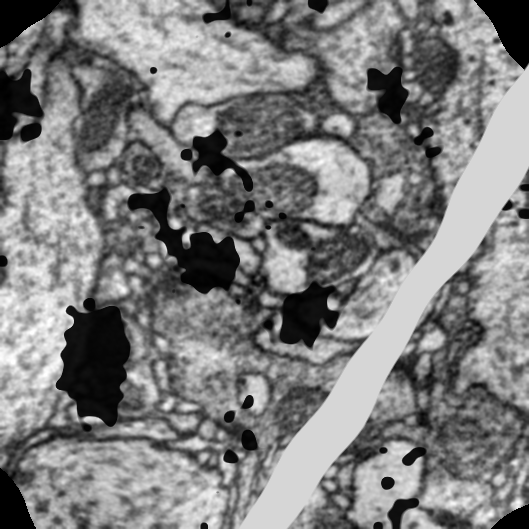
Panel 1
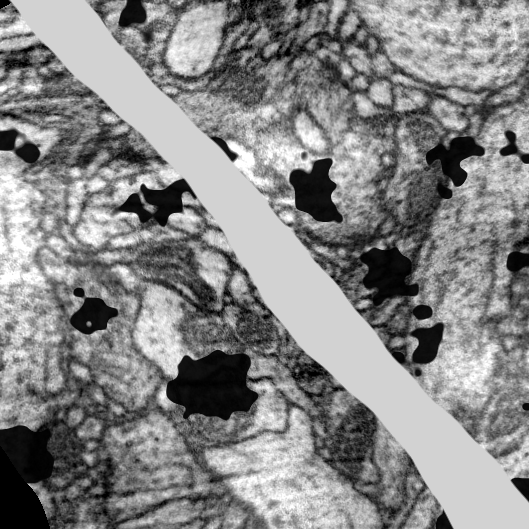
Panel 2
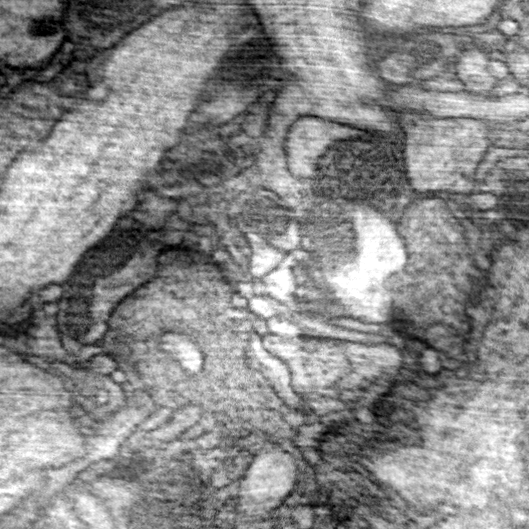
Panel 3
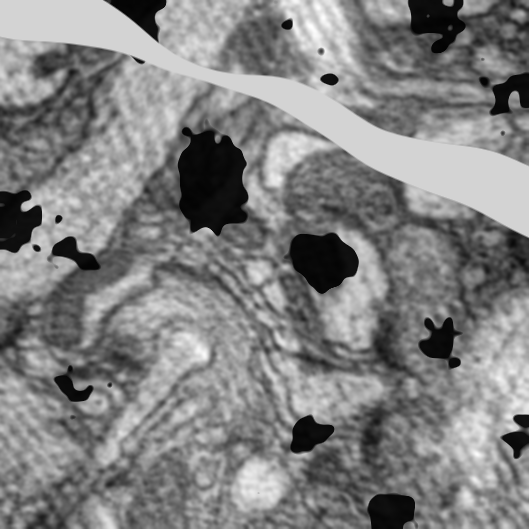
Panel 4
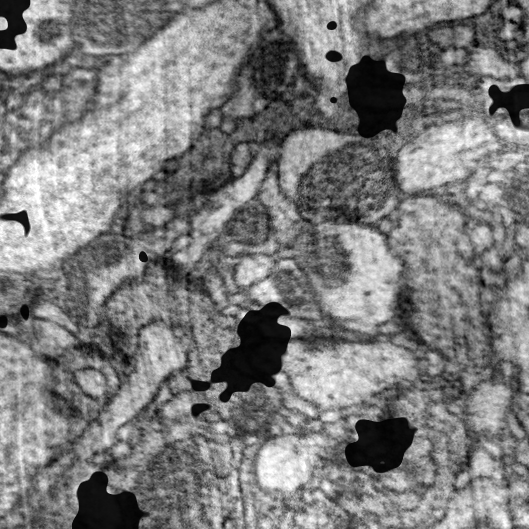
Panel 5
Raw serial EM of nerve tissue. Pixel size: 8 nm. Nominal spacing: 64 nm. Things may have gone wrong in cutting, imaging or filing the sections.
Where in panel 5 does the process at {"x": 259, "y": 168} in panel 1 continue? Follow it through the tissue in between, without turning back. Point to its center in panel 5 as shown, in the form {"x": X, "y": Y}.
{"x": 357, "y": 280}

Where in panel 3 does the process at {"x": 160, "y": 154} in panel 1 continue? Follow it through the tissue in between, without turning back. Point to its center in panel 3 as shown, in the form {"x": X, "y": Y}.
{"x": 299, "y": 194}

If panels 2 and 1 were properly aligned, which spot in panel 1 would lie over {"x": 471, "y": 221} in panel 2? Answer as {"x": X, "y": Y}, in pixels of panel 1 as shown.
{"x": 52, "y": 303}

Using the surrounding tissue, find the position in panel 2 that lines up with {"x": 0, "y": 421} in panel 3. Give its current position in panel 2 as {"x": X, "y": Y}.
{"x": 440, "y": 14}

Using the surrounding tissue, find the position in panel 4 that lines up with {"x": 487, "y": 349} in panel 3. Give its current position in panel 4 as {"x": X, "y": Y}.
{"x": 459, "y": 375}

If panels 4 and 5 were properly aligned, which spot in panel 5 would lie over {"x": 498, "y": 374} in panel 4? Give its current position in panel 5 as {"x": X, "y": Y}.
{"x": 520, "y": 350}

